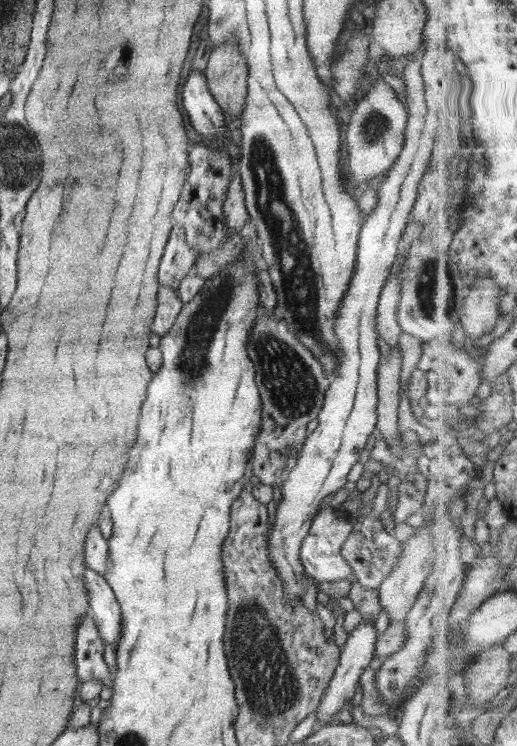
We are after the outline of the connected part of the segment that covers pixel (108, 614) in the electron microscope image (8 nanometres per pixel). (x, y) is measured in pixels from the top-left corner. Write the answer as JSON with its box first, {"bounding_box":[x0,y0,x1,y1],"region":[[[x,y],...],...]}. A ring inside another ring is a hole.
{"bounding_box":[84,568,122,648],"region":[[[86,568],[84,580],[86,594],[89,596],[89,610],[94,616],[100,638],[105,644],[117,648],[121,639],[122,616],[115,593],[104,576],[92,569]]]}

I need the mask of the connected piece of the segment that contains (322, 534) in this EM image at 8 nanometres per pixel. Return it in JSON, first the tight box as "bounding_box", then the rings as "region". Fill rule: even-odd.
{"bounding_box":[300,507,354,582],"region":[[[327,507],[313,518],[309,533],[304,537],[300,547],[300,561],[306,574],[314,582],[332,582],[332,580],[352,580],[353,571],[341,556],[341,546],[346,542],[348,534],[354,528],[353,518],[338,516],[335,509]]]}

